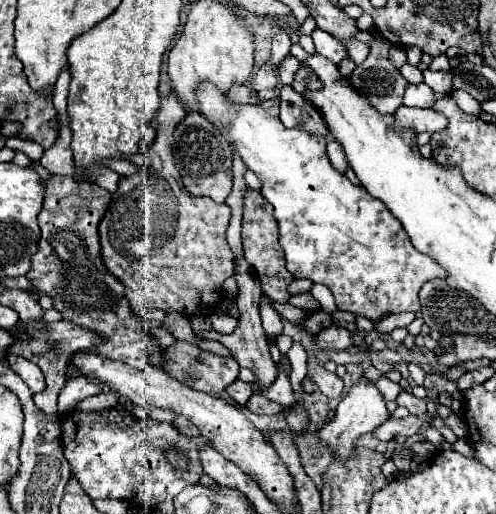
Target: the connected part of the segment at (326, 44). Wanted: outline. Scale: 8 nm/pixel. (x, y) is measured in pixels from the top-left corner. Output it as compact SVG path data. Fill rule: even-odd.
M315 29L311 37L313 37L313 43L315 43L315 47L317 47L317 53L323 55L325 59L329 59L331 63L339 63L339 61L343 61L343 59L347 57L345 47L341 47L339 41L337 41L335 37L327 35L325 31Z

